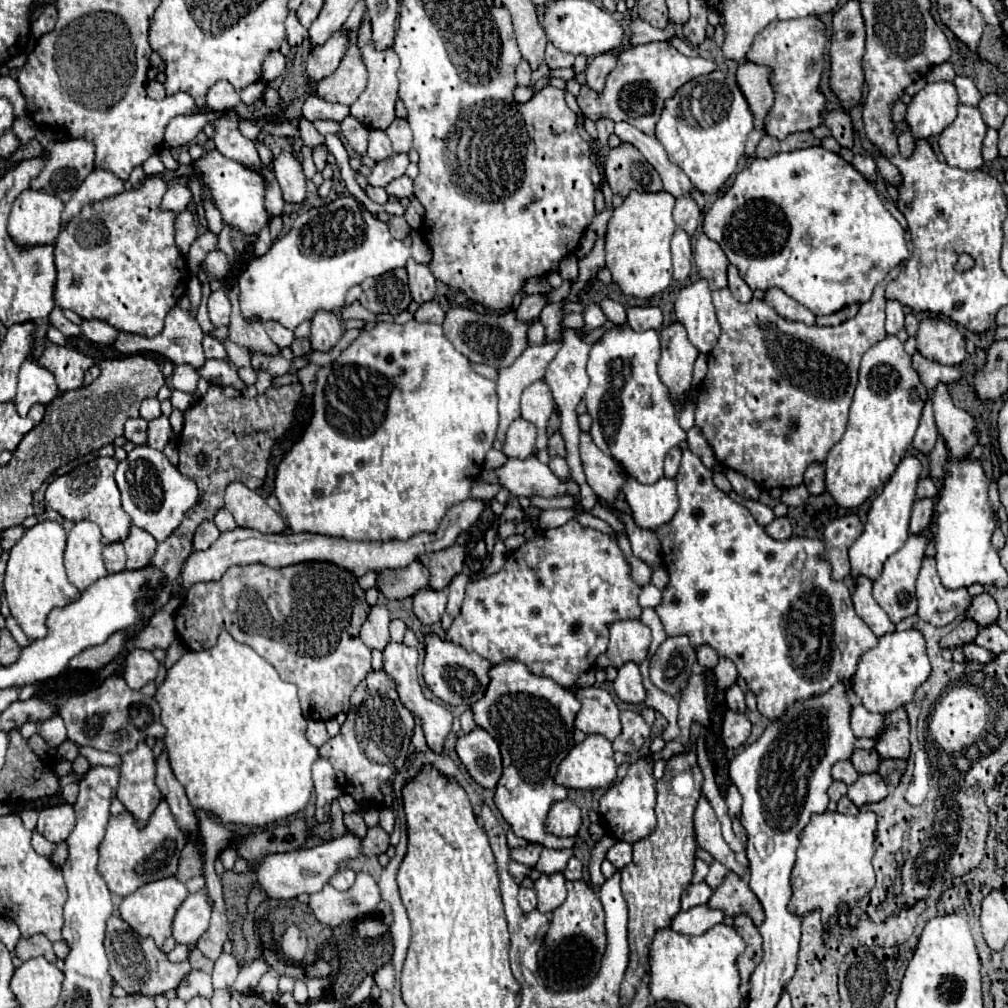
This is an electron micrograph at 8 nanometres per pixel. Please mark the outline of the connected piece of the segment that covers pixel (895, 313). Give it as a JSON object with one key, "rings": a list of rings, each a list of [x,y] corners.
{"rings":[[[898,301],[886,303],[886,333],[896,335],[904,327],[904,307]]]}

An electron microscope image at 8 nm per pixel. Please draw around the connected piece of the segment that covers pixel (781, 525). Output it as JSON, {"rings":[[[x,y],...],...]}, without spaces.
{"rings":[[[776,517],[772,523],[766,525],[766,533],[768,533],[772,539],[788,539],[788,537],[792,537],[790,521],[788,521],[786,517]]]}

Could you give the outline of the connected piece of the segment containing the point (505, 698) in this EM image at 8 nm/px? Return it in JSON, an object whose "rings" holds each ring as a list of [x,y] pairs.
{"rings":[[[504,661],[504,663],[492,665],[488,669],[488,677],[490,677],[490,683],[488,683],[484,697],[480,701],[472,703],[470,709],[472,709],[476,725],[486,729],[500,745],[504,769],[502,769],[502,777],[494,791],[494,803],[496,803],[498,811],[502,813],[504,821],[512,827],[512,831],[518,837],[540,843],[548,849],[568,849],[568,847],[572,847],[574,839],[562,839],[556,835],[548,835],[544,829],[544,821],[546,821],[546,815],[548,815],[552,803],[568,797],[568,789],[554,783],[554,771],[558,769],[558,763],[566,757],[566,751],[570,751],[570,747],[574,747],[572,731],[574,731],[574,717],[580,709],[580,703],[574,697],[574,693],[562,689],[558,683],[554,683],[548,677],[532,675],[518,661]]]}

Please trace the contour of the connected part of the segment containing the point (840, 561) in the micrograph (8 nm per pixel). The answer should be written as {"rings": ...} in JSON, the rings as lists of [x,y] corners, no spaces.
{"rings":[[[844,515],[836,521],[832,521],[824,531],[824,543],[826,543],[826,559],[832,565],[832,577],[834,579],[846,579],[850,577],[850,561],[848,561],[848,549],[850,545],[860,537],[864,531],[864,525],[858,515]]]}

